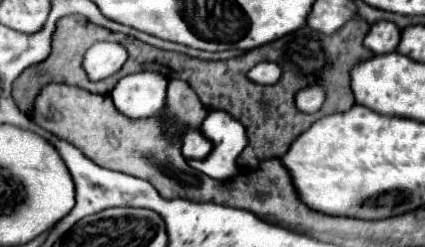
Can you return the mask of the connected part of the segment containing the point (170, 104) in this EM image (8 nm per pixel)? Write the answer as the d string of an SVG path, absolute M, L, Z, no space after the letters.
M171 79L167 89L167 113L175 115L181 125L199 127L207 115L207 109L187 83Z

